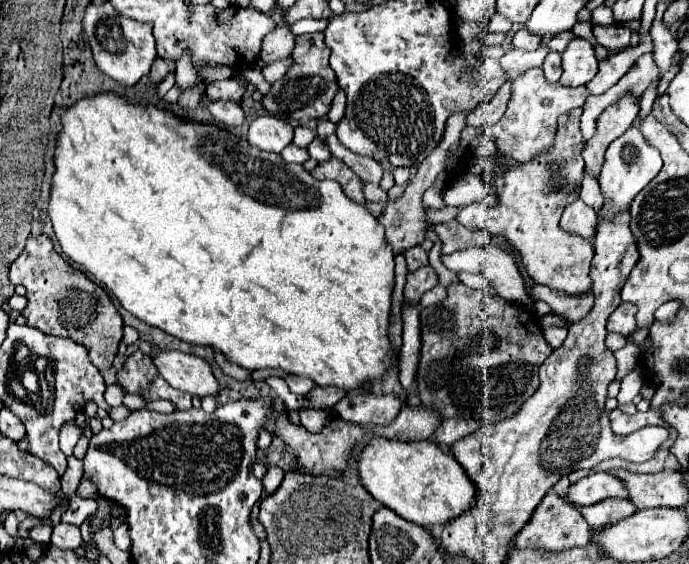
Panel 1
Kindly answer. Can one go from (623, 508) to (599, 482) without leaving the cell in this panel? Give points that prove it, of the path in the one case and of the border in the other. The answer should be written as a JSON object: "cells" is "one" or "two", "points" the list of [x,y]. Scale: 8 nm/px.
{"cells":"two","points":[[579,508],[594,505],[594,503],[599,503],[600,501],[607,499],[608,497],[629,498]]}

